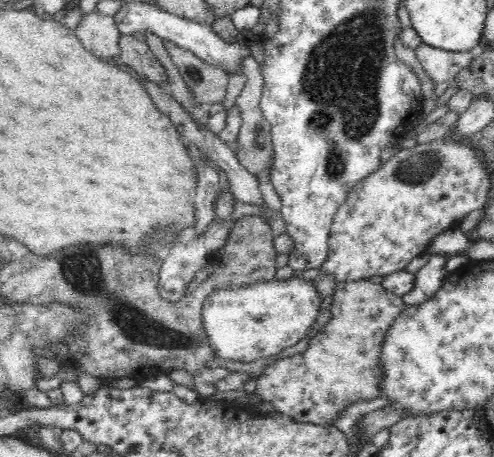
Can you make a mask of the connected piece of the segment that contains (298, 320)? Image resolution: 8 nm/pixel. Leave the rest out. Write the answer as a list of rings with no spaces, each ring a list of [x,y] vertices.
[[[292,275],[284,280],[274,278],[267,283],[251,284],[239,289],[218,289],[204,301],[202,319],[216,357],[225,361],[254,362],[262,357],[277,355],[306,337],[320,314],[320,303],[313,281],[304,281],[300,276]]]

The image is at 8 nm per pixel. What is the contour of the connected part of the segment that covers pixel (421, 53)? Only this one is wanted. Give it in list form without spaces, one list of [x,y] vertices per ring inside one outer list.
[[[422,43],[414,52],[424,72],[433,82],[438,83],[449,81],[452,76],[456,76],[464,66],[470,64],[477,51],[450,52]]]

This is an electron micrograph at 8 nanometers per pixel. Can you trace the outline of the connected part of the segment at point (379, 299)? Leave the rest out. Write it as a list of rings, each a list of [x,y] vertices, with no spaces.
[[[368,279],[350,282],[337,282],[332,295],[331,318],[327,327],[315,337],[311,337],[304,352],[294,354],[288,359],[282,359],[267,366],[264,373],[257,379],[256,394],[265,401],[272,403],[280,415],[288,415],[301,423],[317,425],[332,422],[348,404],[358,400],[379,398],[380,380],[384,376],[379,362],[380,352],[387,331],[394,323],[396,316],[404,310],[406,303],[402,297],[387,291],[382,285],[374,284]]]

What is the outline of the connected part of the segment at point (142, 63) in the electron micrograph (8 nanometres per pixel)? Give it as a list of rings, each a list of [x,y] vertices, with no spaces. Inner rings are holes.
[[[121,35],[119,49],[121,54],[115,58],[115,64],[126,63],[150,81],[160,85],[166,83],[164,67],[158,63],[158,59],[151,53],[146,42],[138,40],[134,35]]]

